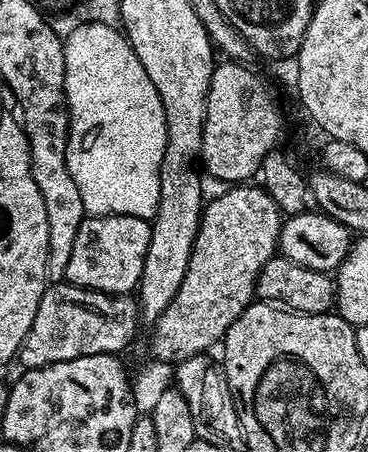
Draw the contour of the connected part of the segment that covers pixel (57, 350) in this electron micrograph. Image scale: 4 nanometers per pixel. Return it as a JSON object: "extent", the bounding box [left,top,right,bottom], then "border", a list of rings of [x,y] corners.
{"extent":[16,282,140,369],"border":[[[60,282],[47,286],[46,292],[40,297],[40,305],[36,309],[36,317],[32,317],[32,329],[28,329],[28,333],[24,337],[24,341],[20,345],[16,359],[17,362],[22,362],[23,368],[29,369],[31,367],[47,367],[53,363],[60,361],[72,361],[76,357],[88,357],[89,355],[118,355],[130,343],[130,338],[134,335],[134,330],[140,324],[140,308],[130,295],[105,295],[99,291],[89,291],[83,287],[76,287],[73,283]]]}

